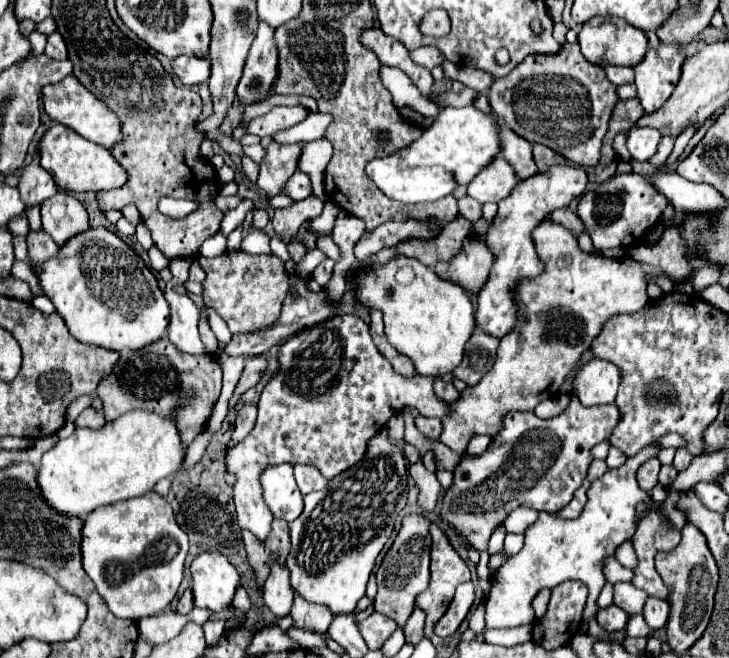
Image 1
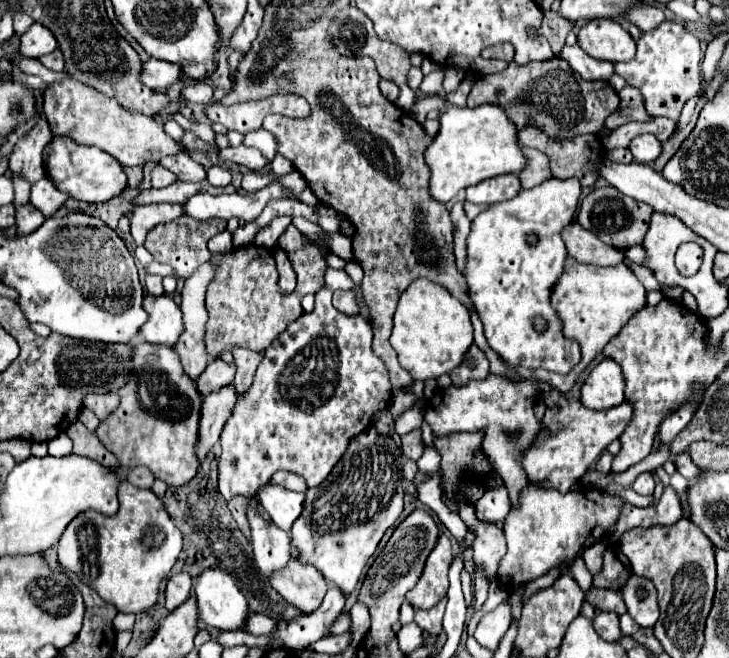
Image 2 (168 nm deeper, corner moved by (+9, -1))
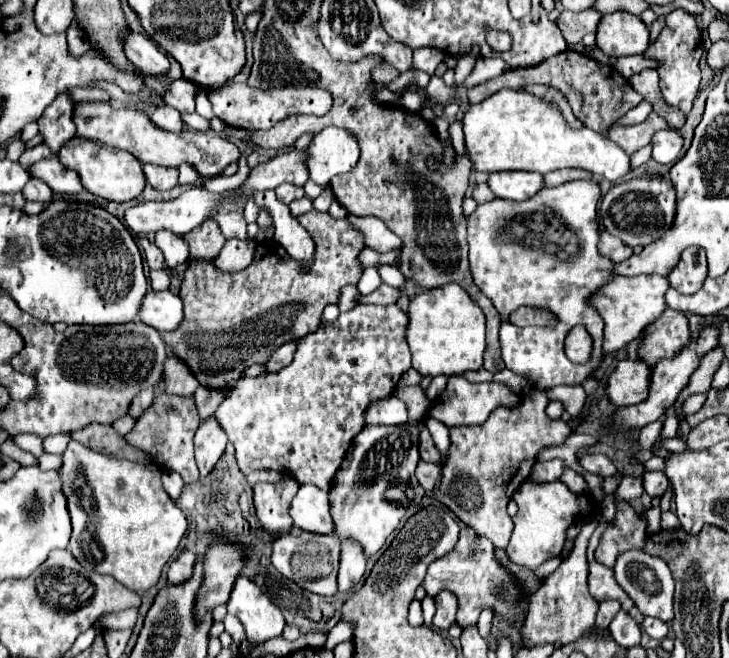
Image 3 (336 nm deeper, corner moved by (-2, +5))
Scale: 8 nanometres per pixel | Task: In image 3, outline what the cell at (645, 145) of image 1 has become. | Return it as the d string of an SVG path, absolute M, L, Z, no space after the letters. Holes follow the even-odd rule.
M663 129L657 131L655 137L651 139L653 145L653 159L663 165L671 165L677 161L681 147L683 147L683 137L675 129Z

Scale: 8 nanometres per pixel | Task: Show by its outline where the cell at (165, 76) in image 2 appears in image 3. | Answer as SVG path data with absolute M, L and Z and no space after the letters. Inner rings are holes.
M129 29L123 35L123 51L125 57L145 75L163 75L169 69L167 55L163 55L159 45L147 35Z

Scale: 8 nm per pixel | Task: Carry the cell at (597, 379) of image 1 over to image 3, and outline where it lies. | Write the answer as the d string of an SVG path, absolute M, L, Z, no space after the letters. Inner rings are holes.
M621 361L615 373L609 377L609 399L619 405L643 403L649 395L651 367L643 361Z

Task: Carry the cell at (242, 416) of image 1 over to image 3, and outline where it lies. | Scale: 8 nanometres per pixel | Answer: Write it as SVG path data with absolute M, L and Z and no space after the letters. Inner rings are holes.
M295 341L279 347L279 349L271 355L271 361L267 361L267 369L283 369L283 367L287 367L287 365L293 361L295 351L297 351L297 343L295 343Z

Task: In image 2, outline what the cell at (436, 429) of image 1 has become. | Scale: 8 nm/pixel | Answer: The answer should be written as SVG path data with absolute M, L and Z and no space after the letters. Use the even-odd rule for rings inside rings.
M414 429L414 431L406 433L406 435L402 435L402 451L404 451L404 455L408 459L418 461L420 455L424 453L424 449L426 449L426 445L422 441L422 429Z

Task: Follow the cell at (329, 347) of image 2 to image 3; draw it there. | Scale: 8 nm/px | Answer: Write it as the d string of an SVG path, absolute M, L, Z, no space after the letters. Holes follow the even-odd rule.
M357 305L353 311L341 313L335 323L325 323L319 331L311 333L311 337L299 339L293 363L279 373L255 379L243 377L215 411L217 423L237 451L239 469L245 475L257 469L275 469L279 473L289 471L289 475L301 485L313 483L319 489L329 491L353 437L363 429L363 413L367 405L389 397L403 371L411 367L411 353L405 339L407 325L409 315L397 305Z

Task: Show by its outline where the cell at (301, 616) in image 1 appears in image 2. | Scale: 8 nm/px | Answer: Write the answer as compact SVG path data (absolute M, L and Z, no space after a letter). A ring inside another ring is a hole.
M290 559L284 571L276 571L270 583L288 605L300 609L304 615L314 613L328 591L328 583L320 579L320 573L312 571L312 567L300 567L296 559Z

